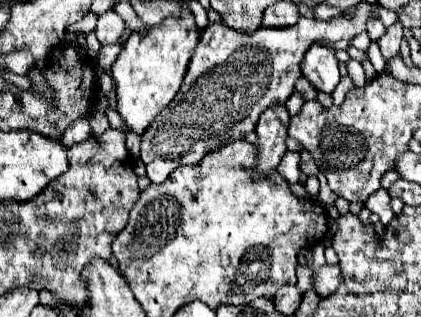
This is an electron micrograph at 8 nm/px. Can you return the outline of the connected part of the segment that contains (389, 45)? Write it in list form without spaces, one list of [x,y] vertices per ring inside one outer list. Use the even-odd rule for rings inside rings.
[[[399,23],[387,27],[387,33],[377,39],[377,45],[381,47],[381,53],[383,53],[383,57],[385,57],[387,61],[399,53],[399,43],[401,43],[401,39],[403,39],[403,27],[401,27]]]

